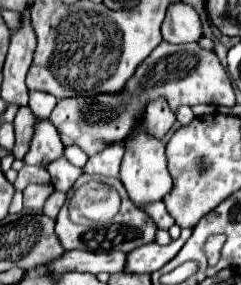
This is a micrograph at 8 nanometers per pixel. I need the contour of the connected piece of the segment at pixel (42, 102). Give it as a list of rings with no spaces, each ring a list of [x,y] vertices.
[[[31,90],[29,92],[29,108],[33,110],[33,114],[39,120],[47,120],[49,114],[53,112],[55,104],[57,104],[55,96],[51,96],[47,92],[39,92],[39,90]]]

